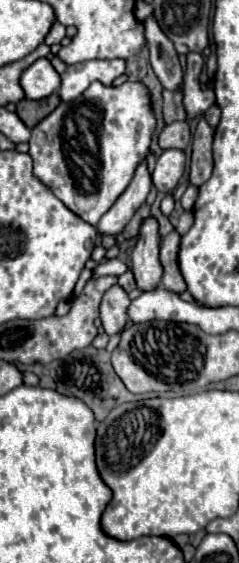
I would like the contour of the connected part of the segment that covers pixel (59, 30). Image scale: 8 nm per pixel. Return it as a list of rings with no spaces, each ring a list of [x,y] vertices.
[[[54,23],[44,43],[46,43],[46,45],[56,45],[56,43],[60,43],[60,41],[64,39],[64,35],[66,35],[66,27],[60,25],[60,23]]]

